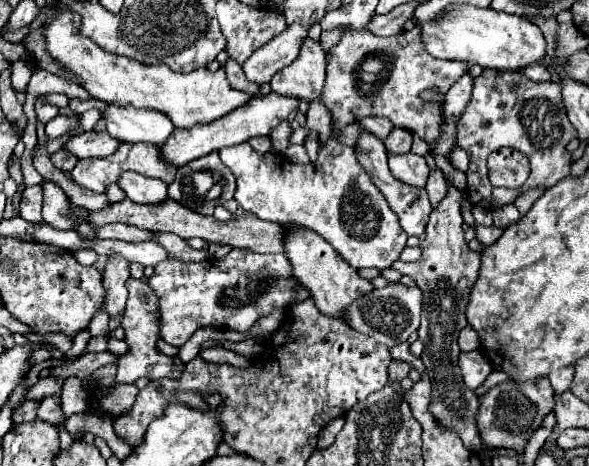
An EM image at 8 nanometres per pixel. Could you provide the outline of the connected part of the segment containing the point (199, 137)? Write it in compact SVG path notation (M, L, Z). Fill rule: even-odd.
M270 92L266 96L254 96L248 104L244 104L234 114L220 118L220 122L210 122L210 126L194 126L192 130L176 130L176 134L172 134L172 138L168 138L168 146L164 146L160 152L174 166L184 166L190 160L206 156L214 150L220 150L220 148L226 148L232 144L242 144L254 136L268 136L280 122L284 122L288 118L288 114L292 110L298 108L298 104L300 104L298 98L282 96L276 92Z

